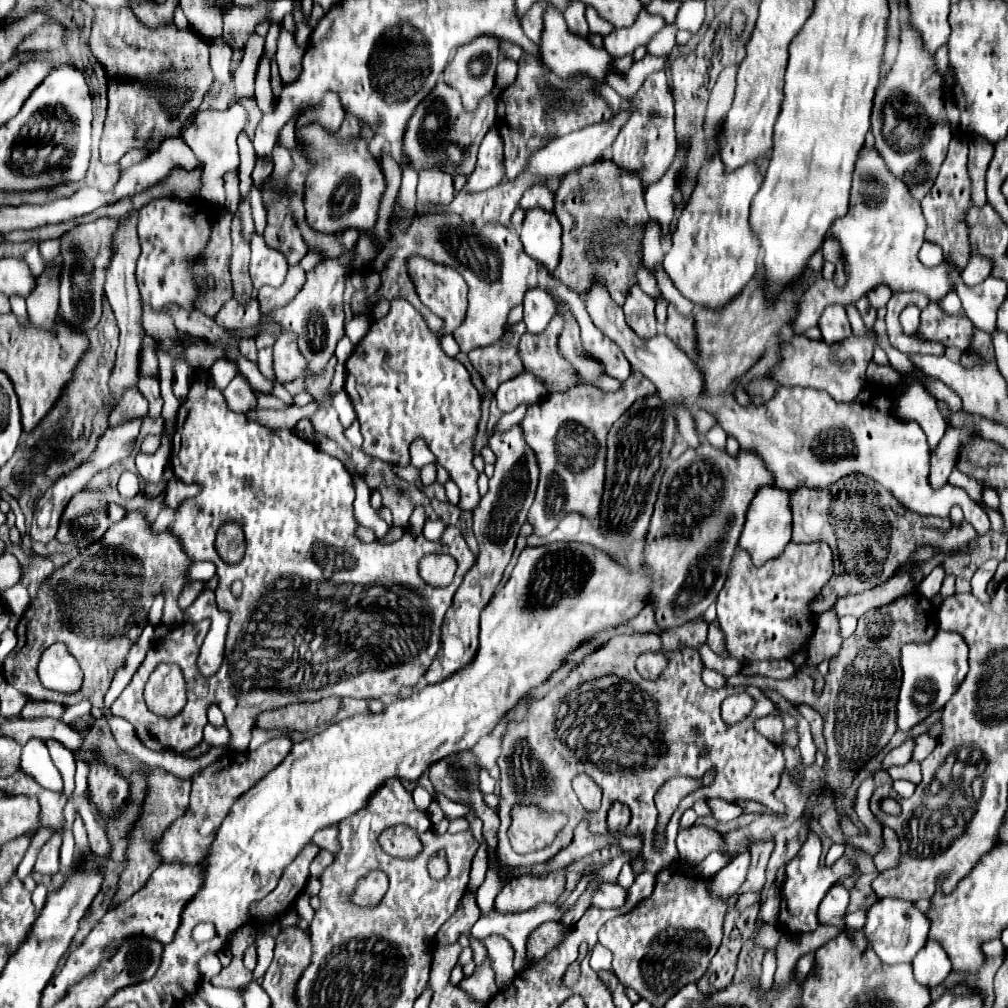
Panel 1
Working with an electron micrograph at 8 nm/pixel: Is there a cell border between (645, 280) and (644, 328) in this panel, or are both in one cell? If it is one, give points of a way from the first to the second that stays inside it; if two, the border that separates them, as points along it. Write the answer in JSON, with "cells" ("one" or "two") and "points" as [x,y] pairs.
{"cells":"two","points":[[637,284],[642,288],[642,291],[644,291],[646,295],[649,295],[656,302]]}

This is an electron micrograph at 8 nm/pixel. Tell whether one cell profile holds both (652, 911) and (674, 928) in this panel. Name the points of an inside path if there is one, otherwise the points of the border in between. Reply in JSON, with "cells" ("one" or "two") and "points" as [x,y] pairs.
{"cells":"one","points":[[672,908]]}

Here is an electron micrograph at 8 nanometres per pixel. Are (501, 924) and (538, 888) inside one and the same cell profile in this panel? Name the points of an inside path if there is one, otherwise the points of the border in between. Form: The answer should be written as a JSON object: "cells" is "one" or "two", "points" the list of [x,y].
{"cells":"two","points":[[495,908],[496,911],[498,911],[498,913],[503,914],[523,913],[529,911],[530,909],[535,909],[542,903],[552,904],[557,902]]}

